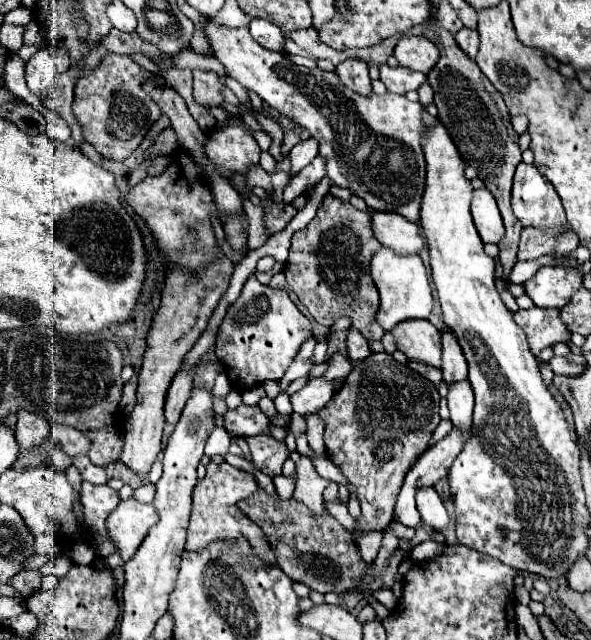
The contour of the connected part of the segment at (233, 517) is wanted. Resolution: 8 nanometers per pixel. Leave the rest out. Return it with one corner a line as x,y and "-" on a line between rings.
209,463
205,477
195,485
193,491
193,509
191,519
187,527
187,543
185,551
199,551
213,541
231,541
237,537
245,537
251,541
251,547
259,559
263,559
263,565
275,567
275,553
271,551
271,545
267,543
267,537
263,531
259,531
259,525
253,523
243,515
243,511
237,507
239,501
249,499
257,491
257,481
251,471
237,469
229,463

